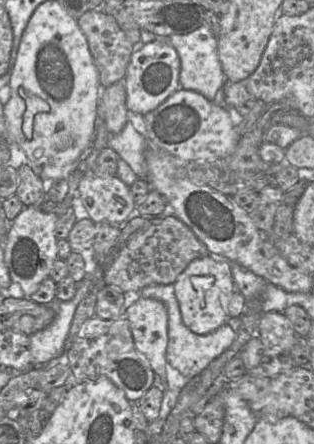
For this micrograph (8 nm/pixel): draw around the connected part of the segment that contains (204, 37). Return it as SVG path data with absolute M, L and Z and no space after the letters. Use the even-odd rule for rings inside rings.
M206 23L189 34L175 34L169 37L169 44L175 48L180 57L180 87L196 91L211 102L214 102L217 92L223 89L226 82L218 55L217 40L218 37Z

